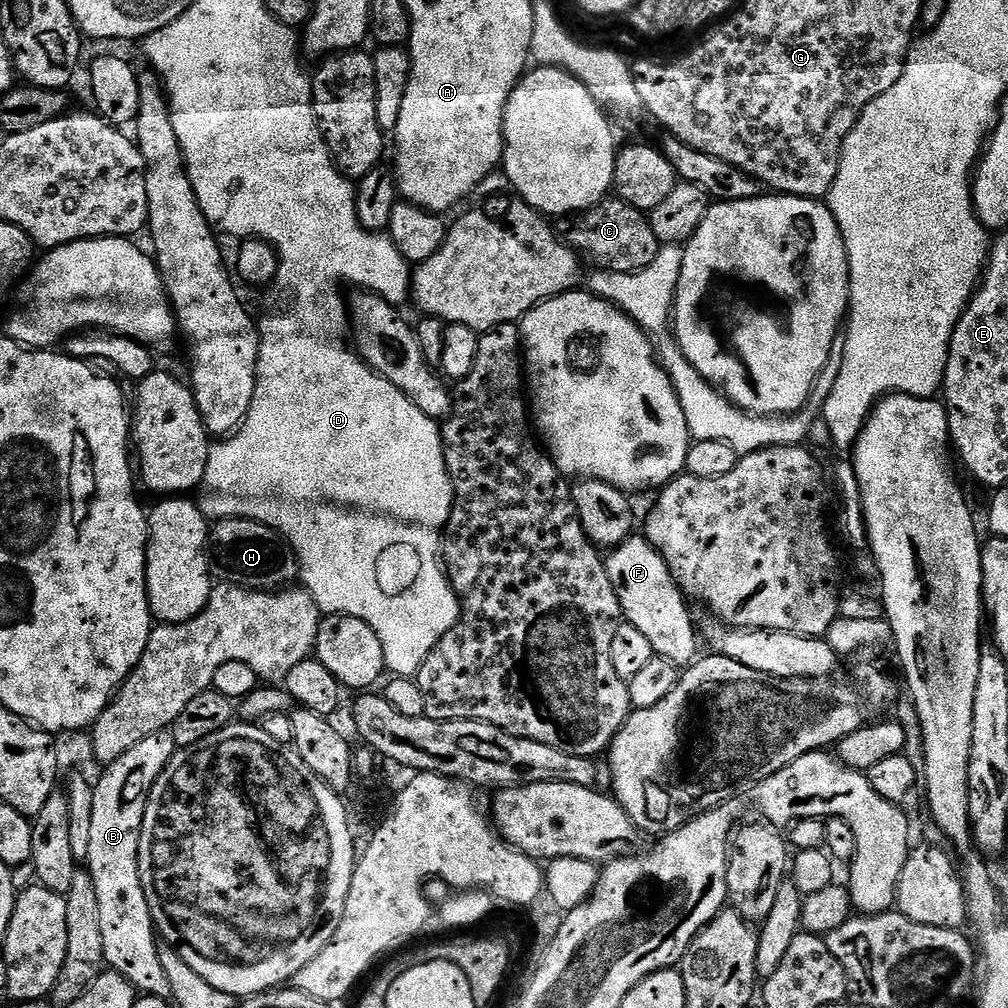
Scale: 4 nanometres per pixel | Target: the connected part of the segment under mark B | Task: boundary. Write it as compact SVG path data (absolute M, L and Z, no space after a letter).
M171 731L150 734L150 738L142 738L134 750L126 750L122 758L107 765L101 771L104 773L100 781L97 779L94 784L94 814L90 825L90 854L86 871L92 877L94 890L98 890L104 962L137 990L152 990L155 984L164 986L168 982L166 970L162 970L161 945L156 944L158 933L142 890L138 850L152 787L177 750Z

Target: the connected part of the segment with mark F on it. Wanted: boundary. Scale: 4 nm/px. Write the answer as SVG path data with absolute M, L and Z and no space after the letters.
M629 538L607 553L606 563L623 619L642 630L655 655L670 658L670 662L681 666L693 663L701 651L702 640L688 613L689 601L676 585L659 550L643 538Z

